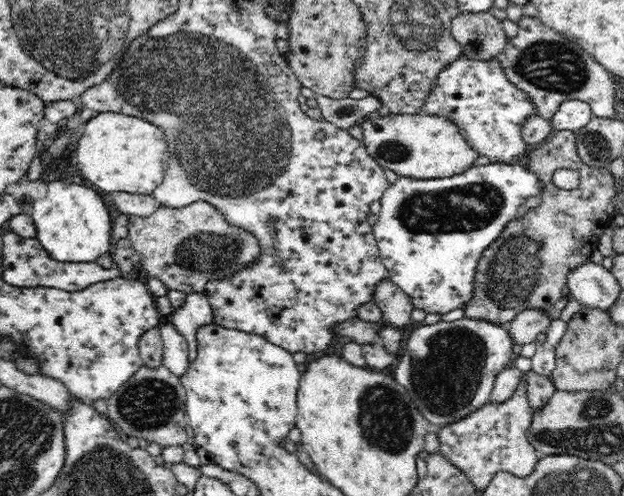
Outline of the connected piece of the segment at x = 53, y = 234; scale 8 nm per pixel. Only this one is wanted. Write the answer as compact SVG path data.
M55 176L48 181L46 196L35 200L33 208L34 211L31 217L36 227L37 240L43 245L43 248L53 260L72 263L92 263L101 256L112 253L114 242L111 236L113 225L111 213L108 212L103 193L96 190L89 183L80 185Z

